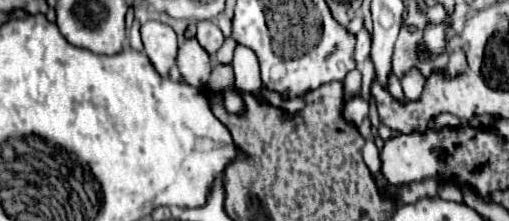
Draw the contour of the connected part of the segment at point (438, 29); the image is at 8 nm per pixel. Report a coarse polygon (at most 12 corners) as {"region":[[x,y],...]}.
{"region":[[449,20],[427,22],[415,46],[417,58],[443,54],[449,38]]}

